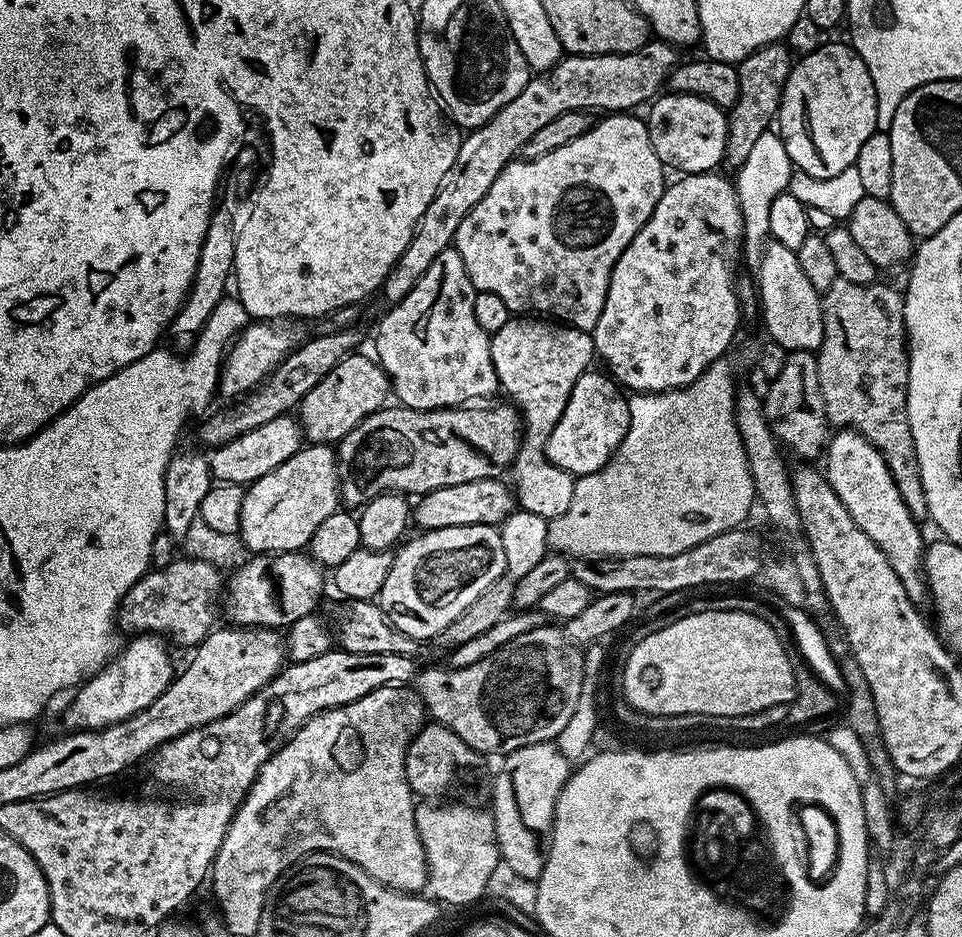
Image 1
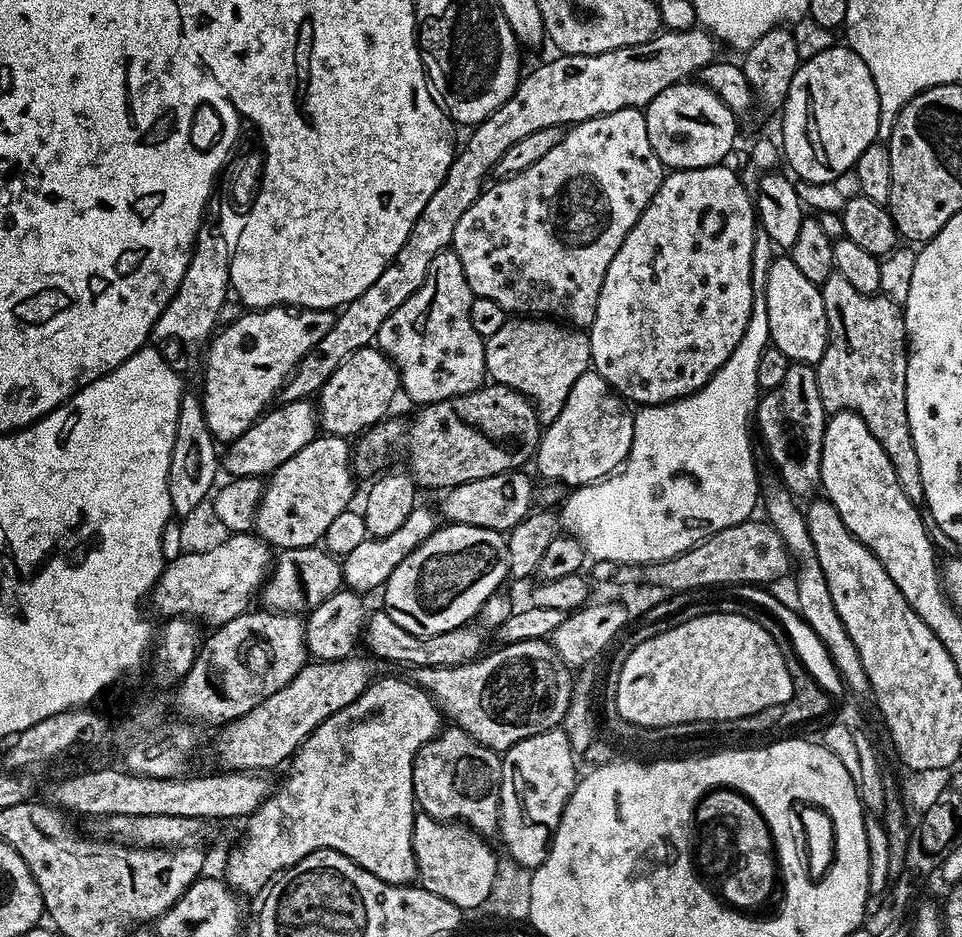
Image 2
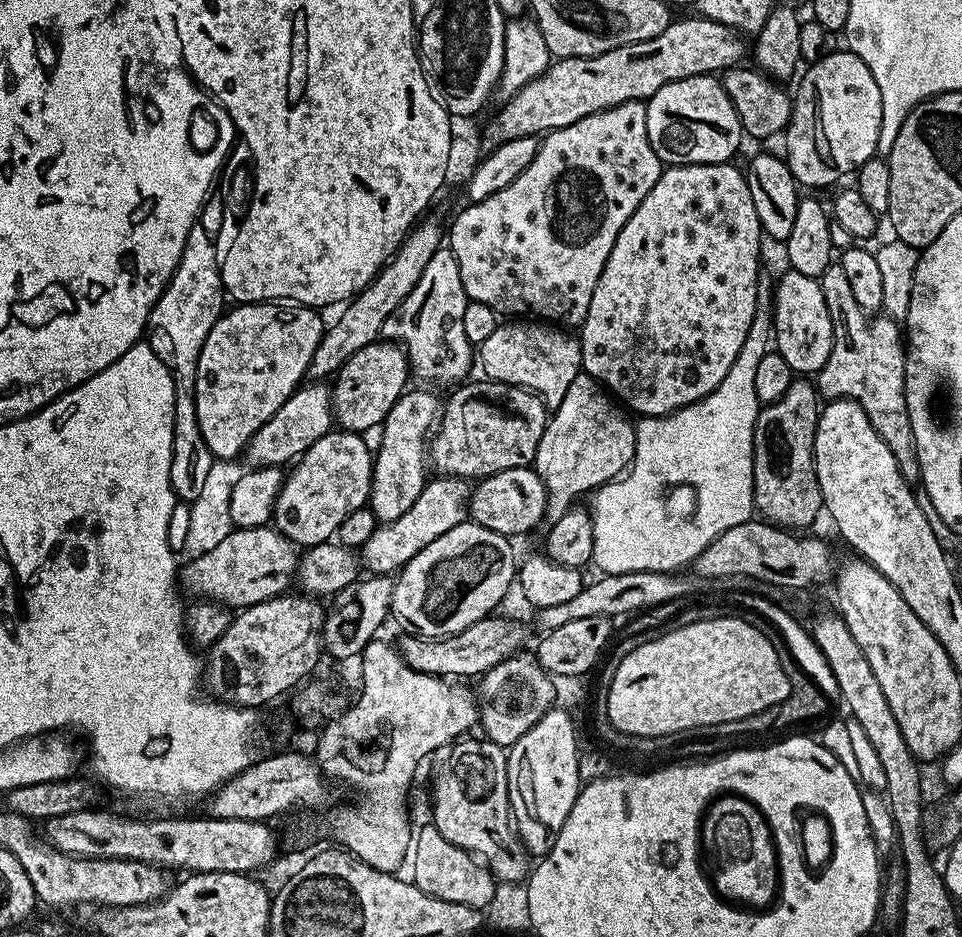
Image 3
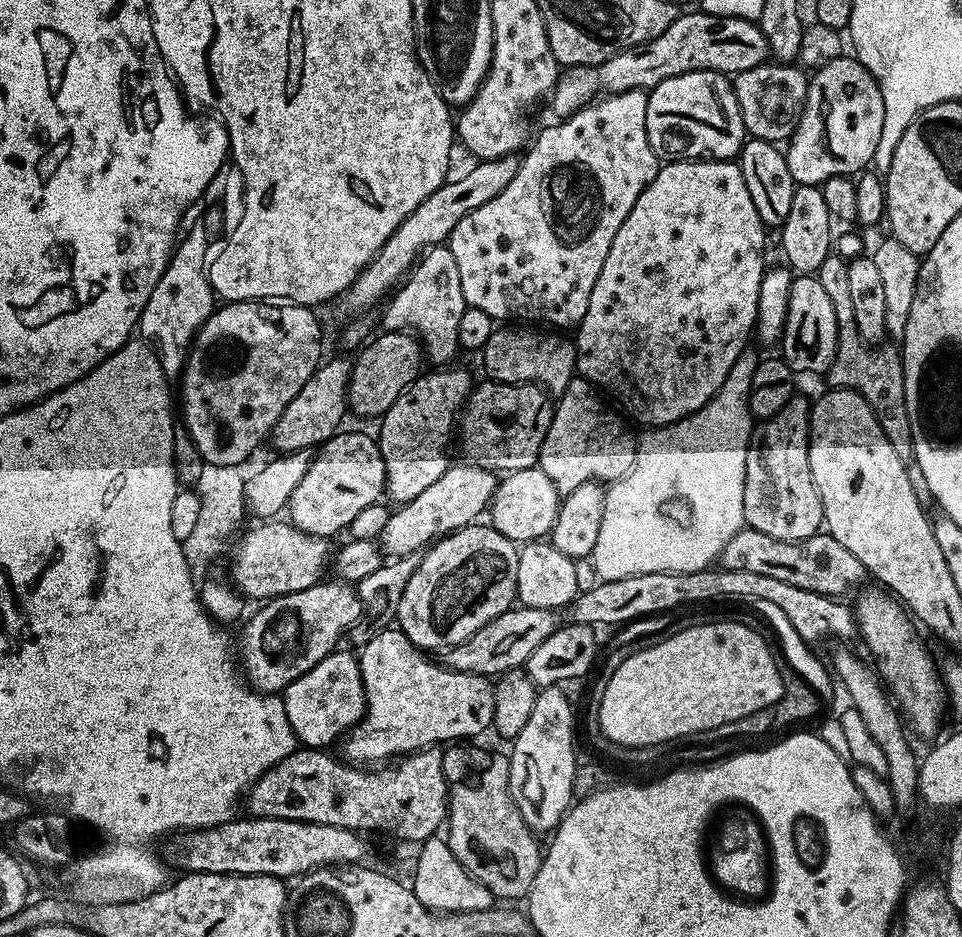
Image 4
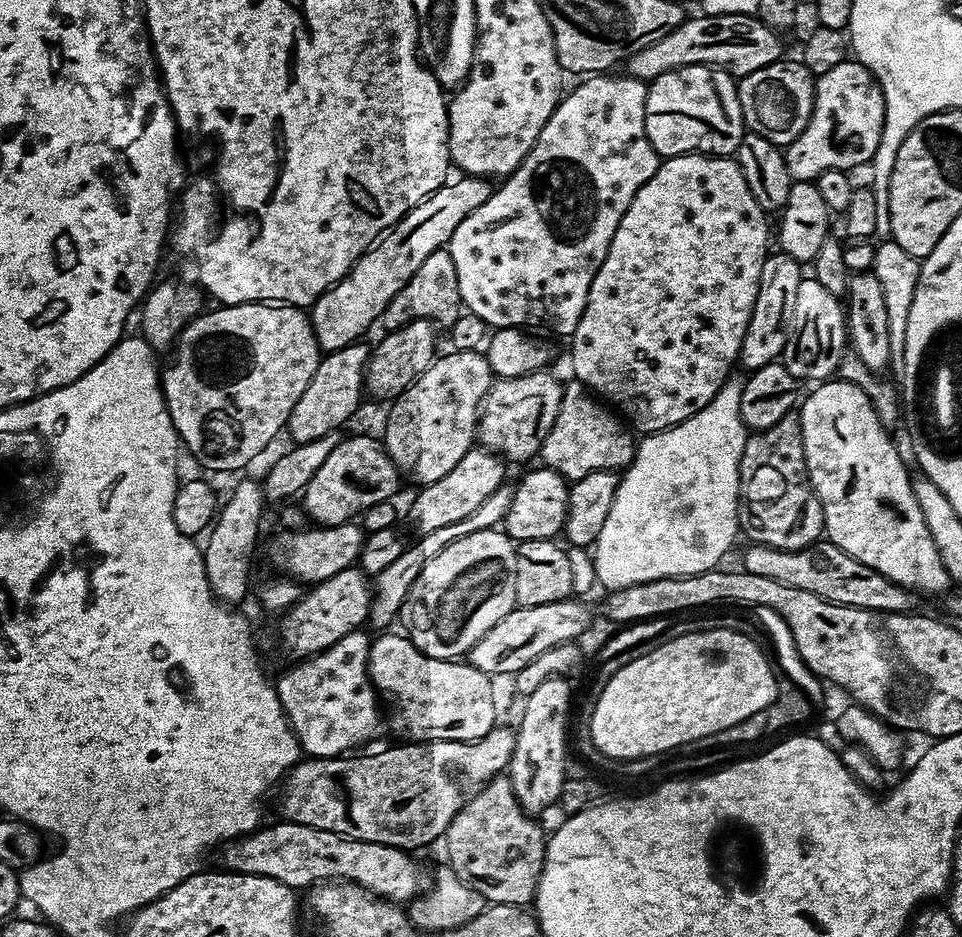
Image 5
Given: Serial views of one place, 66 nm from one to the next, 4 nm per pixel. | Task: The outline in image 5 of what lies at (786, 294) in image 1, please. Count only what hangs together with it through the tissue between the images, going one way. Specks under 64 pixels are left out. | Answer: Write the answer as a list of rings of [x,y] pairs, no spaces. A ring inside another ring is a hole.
[[[814,278],[801,279],[798,294],[788,317],[788,341],[782,363],[797,382],[823,382],[839,369],[846,355],[846,308],[822,282]]]

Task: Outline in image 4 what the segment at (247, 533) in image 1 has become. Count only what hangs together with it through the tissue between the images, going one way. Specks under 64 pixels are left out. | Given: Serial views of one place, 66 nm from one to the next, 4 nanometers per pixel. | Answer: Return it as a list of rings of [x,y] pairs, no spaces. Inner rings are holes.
[[[341,430],[319,445],[302,482],[290,494],[286,516],[295,528],[306,534],[332,538],[335,532],[348,529],[361,510],[384,495],[384,463],[379,443],[364,432]]]

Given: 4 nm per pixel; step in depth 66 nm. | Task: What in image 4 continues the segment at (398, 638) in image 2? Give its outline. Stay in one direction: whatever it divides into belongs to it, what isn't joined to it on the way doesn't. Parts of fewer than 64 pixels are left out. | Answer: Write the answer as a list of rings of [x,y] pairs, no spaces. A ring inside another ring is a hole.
[[[513,606],[507,612],[498,614],[498,618],[486,622],[482,630],[474,630],[466,642],[458,642],[453,648],[447,649],[443,653],[443,667],[485,678],[499,678],[505,672],[519,669],[527,665],[530,654],[534,654],[534,650],[538,650],[538,646],[542,646],[550,634],[554,634],[558,627],[556,616],[553,610]]]

